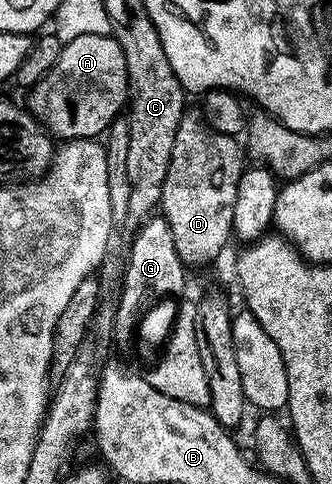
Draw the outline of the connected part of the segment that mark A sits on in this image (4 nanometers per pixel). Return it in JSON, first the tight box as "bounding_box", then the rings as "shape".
{"bounding_box":[28,33,130,140],"shape":[[[84,33],[84,37],[76,37],[62,44],[60,57],[56,57],[56,65],[48,69],[44,78],[29,88],[30,103],[28,110],[43,128],[55,140],[92,139],[106,133],[115,118],[123,114],[130,97],[128,85],[128,65],[124,65],[124,49],[114,40],[114,36],[100,33]]]}

